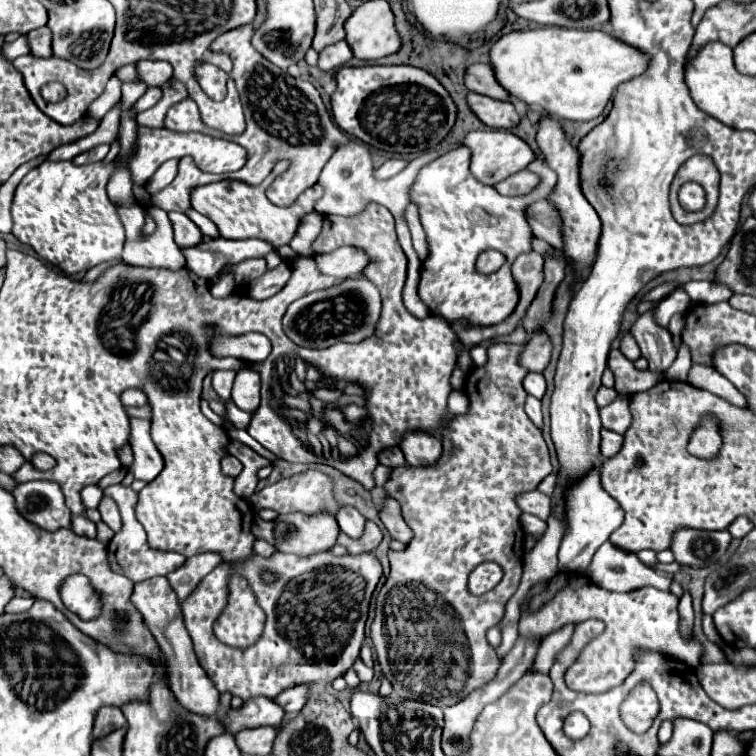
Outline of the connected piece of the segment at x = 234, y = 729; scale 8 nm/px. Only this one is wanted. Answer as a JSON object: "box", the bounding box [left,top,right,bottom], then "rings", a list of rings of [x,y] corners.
{"box":[222,697,284,733],"rings":[[[254,697],[248,699],[240,709],[232,709],[228,715],[222,717],[222,721],[230,733],[238,733],[244,727],[258,727],[258,725],[280,727],[282,717],[284,709],[274,699]]]}

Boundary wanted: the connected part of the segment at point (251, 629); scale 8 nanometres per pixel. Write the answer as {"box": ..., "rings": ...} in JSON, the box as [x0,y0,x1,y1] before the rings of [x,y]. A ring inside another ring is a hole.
{"box":[214,575,266,647],"rings":[[[242,575],[228,581],[228,605],[214,623],[214,635],[230,647],[250,647],[264,631],[266,615]]]}

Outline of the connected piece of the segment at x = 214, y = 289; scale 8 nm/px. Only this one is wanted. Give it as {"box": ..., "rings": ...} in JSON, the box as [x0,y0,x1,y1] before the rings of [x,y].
{"box":[210,275,236,299],"rings":[[[226,275],[218,285],[212,285],[212,287],[210,287],[210,293],[212,293],[216,299],[226,299],[226,297],[232,295],[234,285],[236,285],[236,283],[232,281],[232,275]]]}

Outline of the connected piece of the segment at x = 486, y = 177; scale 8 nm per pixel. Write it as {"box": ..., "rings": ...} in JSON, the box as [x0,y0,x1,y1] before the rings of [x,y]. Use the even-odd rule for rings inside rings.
{"box":[464,129,536,185],"rings":[[[484,129],[484,131],[472,131],[466,135],[464,145],[470,147],[472,151],[472,163],[470,163],[470,171],[472,175],[484,183],[484,185],[496,185],[500,181],[504,181],[506,177],[524,171],[532,159],[536,159],[534,151],[514,133],[510,131],[494,131],[494,129]]]}

